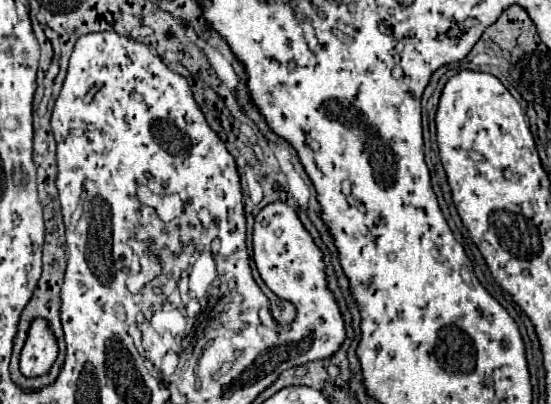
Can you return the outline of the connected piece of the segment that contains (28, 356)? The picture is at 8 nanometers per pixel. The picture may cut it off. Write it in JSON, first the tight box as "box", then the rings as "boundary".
{"box":[20,318,58,376],"boundary":[[[34,318],[28,328],[28,340],[20,354],[20,372],[24,376],[46,374],[58,356],[58,342],[48,328],[48,320]]]}

